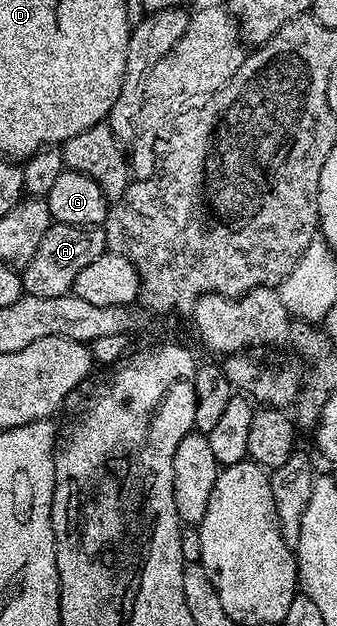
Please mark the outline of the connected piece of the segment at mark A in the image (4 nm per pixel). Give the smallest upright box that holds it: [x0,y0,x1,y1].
[22,223,105,297]

